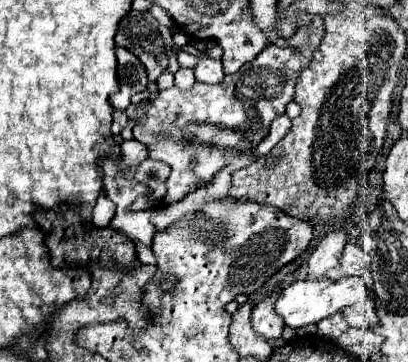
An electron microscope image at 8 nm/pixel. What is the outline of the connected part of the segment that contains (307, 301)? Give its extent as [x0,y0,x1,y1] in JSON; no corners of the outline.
[275,276,371,328]

